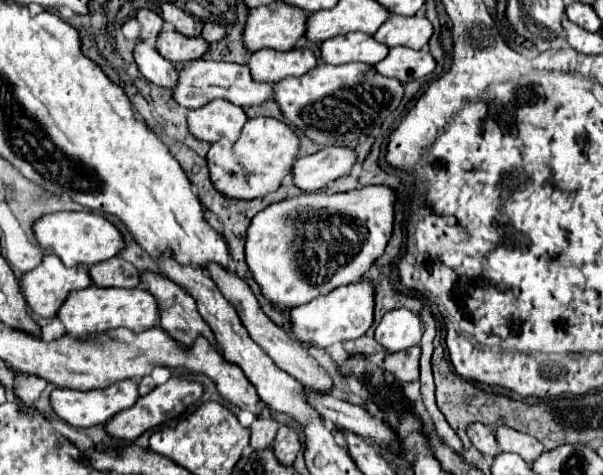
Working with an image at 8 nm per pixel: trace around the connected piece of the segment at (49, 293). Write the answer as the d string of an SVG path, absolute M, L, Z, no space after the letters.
M46 255L42 259L42 265L38 265L38 269L32 269L30 273L22 275L20 279L20 289L26 297L26 305L30 311L40 313L46 319L54 319L56 311L60 309L60 305L64 303L66 295L74 289L86 289L88 285L92 285L92 279L88 275L88 267L86 265L76 265L76 267L64 267L62 261L54 255Z

